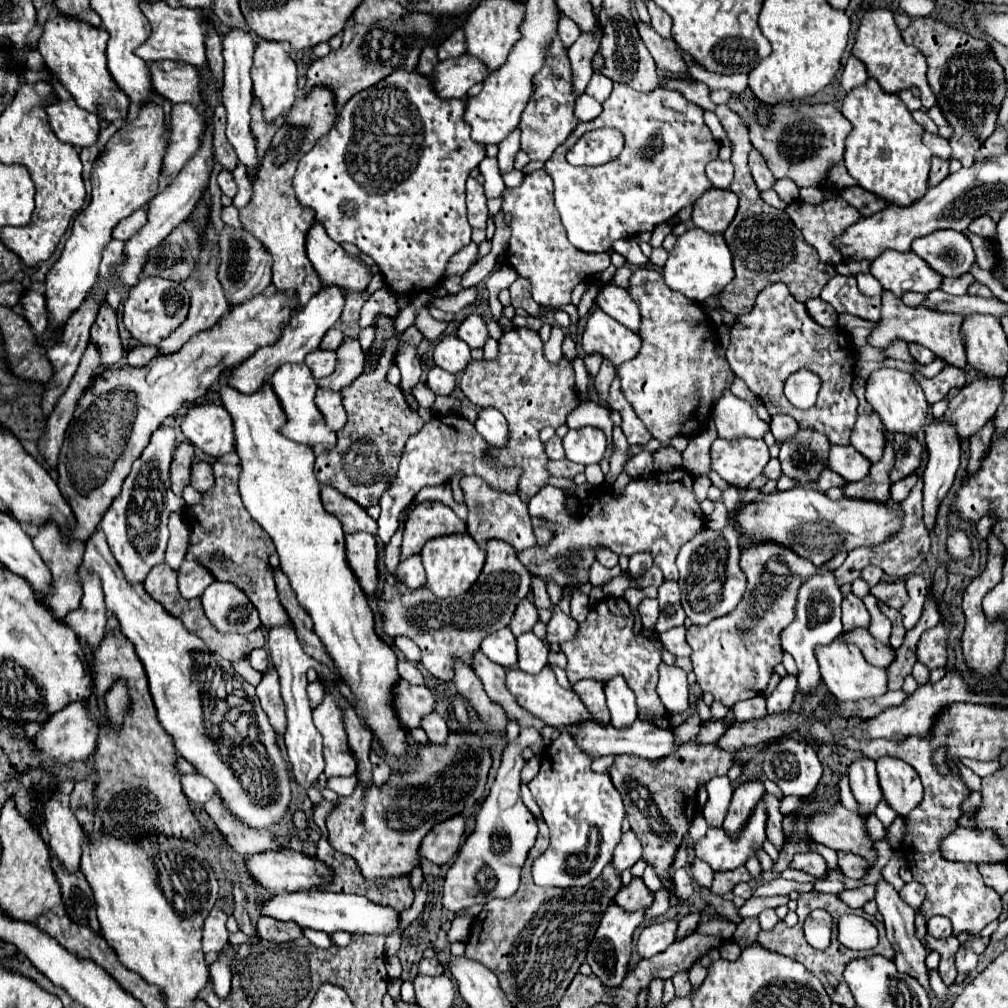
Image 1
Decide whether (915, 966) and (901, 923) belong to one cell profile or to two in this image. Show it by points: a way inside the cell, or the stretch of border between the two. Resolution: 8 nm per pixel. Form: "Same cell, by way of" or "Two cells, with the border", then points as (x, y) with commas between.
Same cell, by way of (905, 943)

